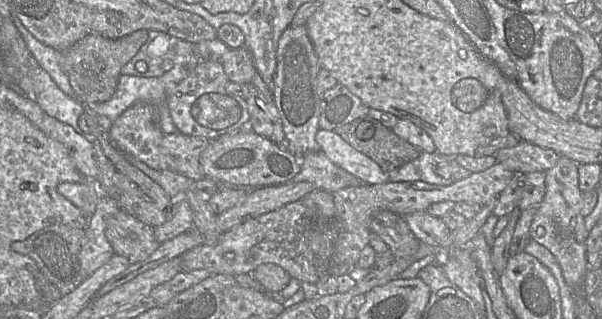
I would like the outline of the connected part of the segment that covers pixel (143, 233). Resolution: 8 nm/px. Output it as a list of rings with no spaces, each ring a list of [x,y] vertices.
[[[120,209],[107,221],[106,237],[115,254],[127,257],[134,264],[159,248],[154,229]]]

